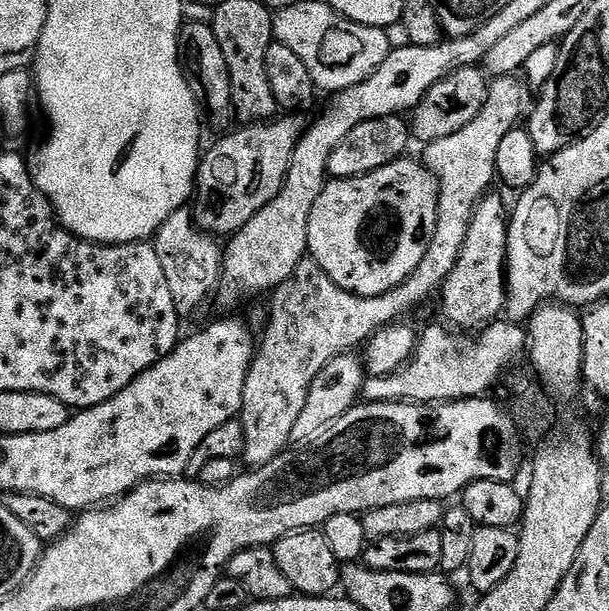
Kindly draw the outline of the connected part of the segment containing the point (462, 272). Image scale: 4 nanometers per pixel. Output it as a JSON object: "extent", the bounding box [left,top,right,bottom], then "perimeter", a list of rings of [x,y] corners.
{"extent":[440,194,510,330],"perimeter":[[[487,194],[478,201],[460,258],[440,289],[445,323],[458,330],[481,330],[499,319],[506,307],[506,243],[510,233],[508,204],[506,208],[505,202],[494,195]]]}

